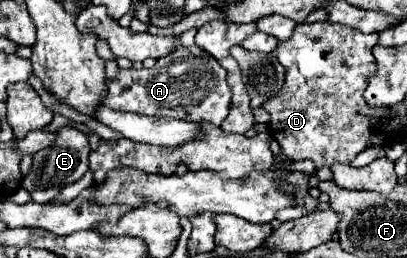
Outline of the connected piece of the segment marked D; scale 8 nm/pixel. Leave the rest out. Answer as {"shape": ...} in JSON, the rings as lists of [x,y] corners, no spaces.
{"shape":[[[317,21],[317,23],[299,23],[293,29],[293,35],[285,41],[279,41],[273,55],[285,67],[285,85],[281,91],[263,103],[263,109],[271,115],[269,131],[277,139],[283,155],[289,159],[301,161],[311,159],[317,169],[323,165],[331,167],[335,161],[349,163],[353,161],[367,145],[367,127],[371,119],[359,115],[357,109],[365,105],[363,91],[367,87],[367,77],[375,71],[375,57],[372,49],[379,39],[378,33],[361,33],[347,25]]]}

